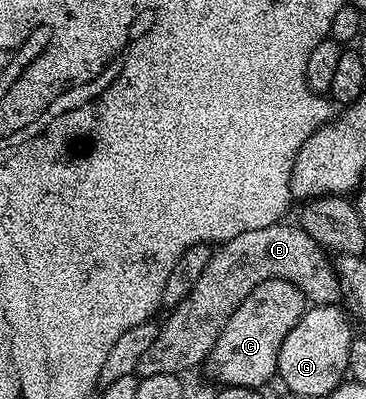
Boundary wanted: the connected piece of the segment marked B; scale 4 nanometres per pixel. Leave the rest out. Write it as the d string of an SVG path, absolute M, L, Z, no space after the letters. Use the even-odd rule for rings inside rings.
M283 220L268 228L240 232L240 236L221 243L211 253L208 268L200 272L200 280L196 280L192 292L188 292L186 299L169 311L170 319L161 323L152 348L144 352L137 369L142 378L153 374L182 376L185 370L201 362L203 365L232 312L236 312L252 288L264 284L264 280L283 278L292 283L310 304L328 306L337 303L338 297L343 297L344 291L331 255L301 226L289 226L288 223Z

